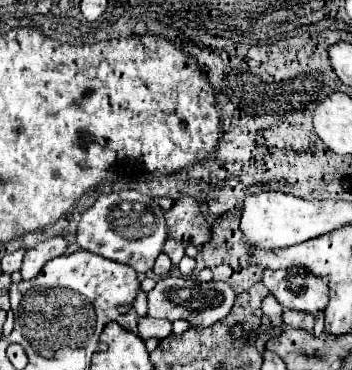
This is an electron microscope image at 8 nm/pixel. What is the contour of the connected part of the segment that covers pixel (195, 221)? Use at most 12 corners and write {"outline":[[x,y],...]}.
{"outline":[[195,198],[165,212],[169,238],[185,246],[209,240],[211,230]]}

